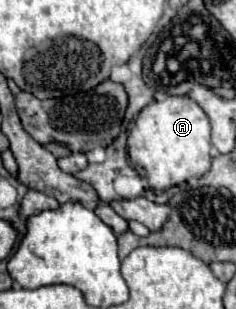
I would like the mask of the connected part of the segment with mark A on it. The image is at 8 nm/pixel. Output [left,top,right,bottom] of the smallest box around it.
[127,96,211,194]

